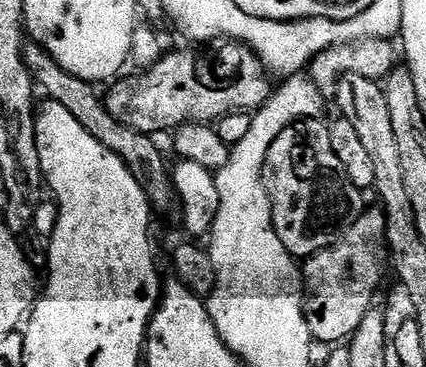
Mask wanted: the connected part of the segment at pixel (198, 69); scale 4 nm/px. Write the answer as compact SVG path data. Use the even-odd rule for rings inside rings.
M220 39L200 49L203 50L199 54L195 54L191 49L183 49L180 53L164 52L159 62L146 71L136 72L136 77L120 76L110 86L112 89L105 93L109 115L113 115L117 123L125 123L125 127L133 127L142 133L160 135L159 133L165 132L166 129L174 131L180 125L215 123L228 113L258 111L267 104L273 92L272 78L259 62L259 56L248 45L242 45L239 41Z

